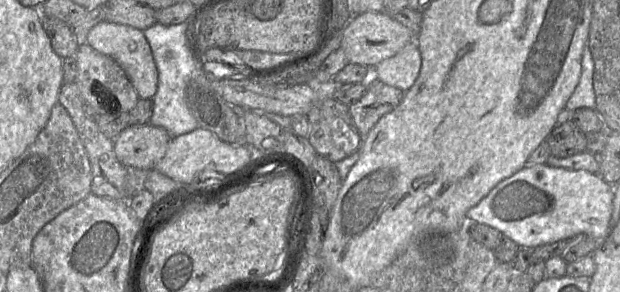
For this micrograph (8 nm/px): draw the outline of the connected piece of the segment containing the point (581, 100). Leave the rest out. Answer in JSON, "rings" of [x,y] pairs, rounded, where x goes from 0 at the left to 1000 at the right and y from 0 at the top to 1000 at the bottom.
{"rings":[[[948,140],[940,168],[939,185],[937,260],[921,332],[913,353],[913,373],[927,380],[934,370],[961,373],[961,332],[956,301],[956,243],[958,212]]]}

